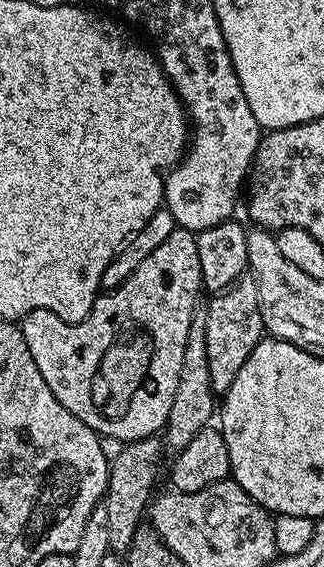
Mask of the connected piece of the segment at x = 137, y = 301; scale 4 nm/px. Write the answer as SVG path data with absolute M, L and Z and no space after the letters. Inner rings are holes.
M177 228L173 232L169 232L168 238L156 250L149 252L149 256L145 256L145 260L141 260L141 264L137 264L135 271L120 286L116 286L114 290L100 293L99 297L95 299L89 316L83 322L71 326L68 322L62 322L53 312L34 310L22 318L21 329L25 336L25 344L29 344L33 364L37 364L37 368L41 368L41 376L45 376L45 384L49 384L53 396L57 396L57 400L61 400L61 404L65 404L65 408L69 408L69 412L73 412L73 416L77 416L77 420L84 422L89 429L94 430L104 439L116 438L116 443L119 444L140 442L143 438L158 435L164 429L169 410L173 405L173 398L177 393L177 380L181 373L182 357L185 353L186 340L189 337L190 322L197 313L195 301L198 300L202 290L203 277L201 276L201 259L197 257L197 237L190 230Z

